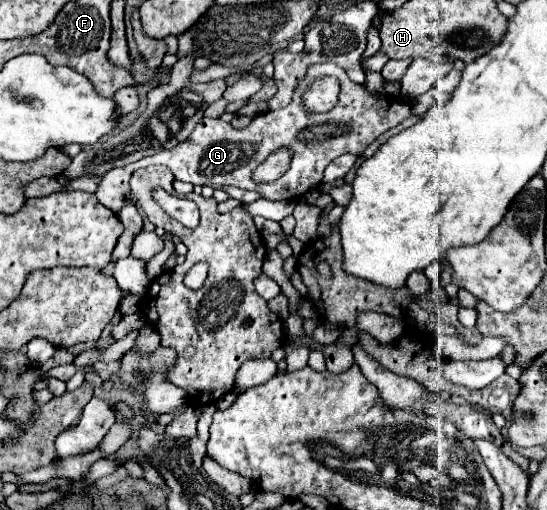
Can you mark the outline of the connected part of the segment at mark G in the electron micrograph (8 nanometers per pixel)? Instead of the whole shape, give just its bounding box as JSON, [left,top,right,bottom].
[96,64,412,212]

